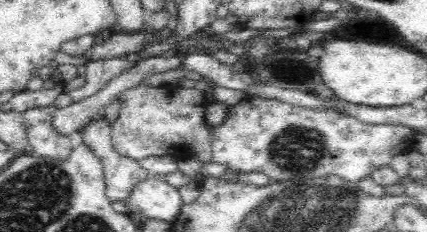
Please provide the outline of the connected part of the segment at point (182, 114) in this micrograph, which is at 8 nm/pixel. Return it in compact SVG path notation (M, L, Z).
M140 85L125 90L119 97L125 100L125 104L110 132L113 151L119 156L137 161L163 155L169 155L175 160L195 156L201 163L212 161L211 131L203 121L209 102L203 92L175 85Z

